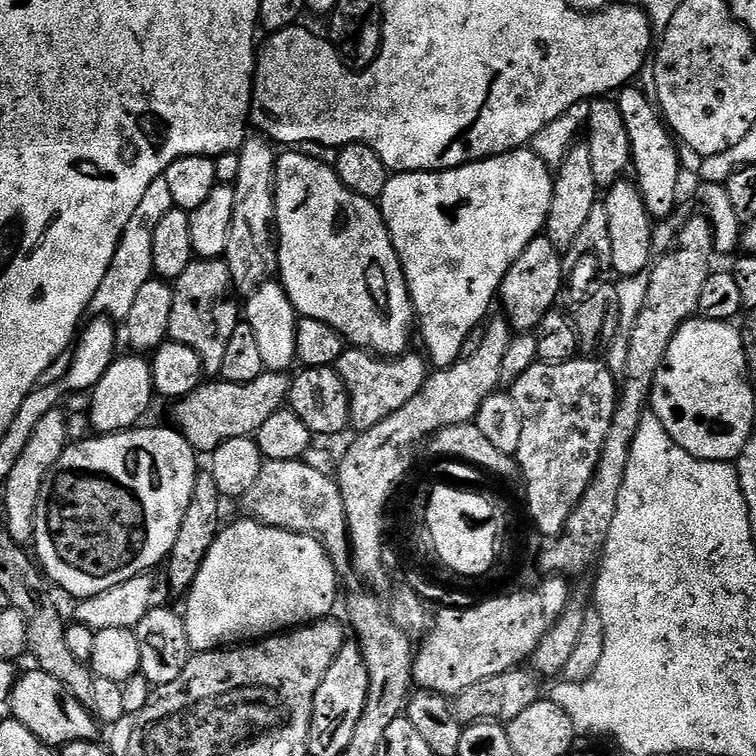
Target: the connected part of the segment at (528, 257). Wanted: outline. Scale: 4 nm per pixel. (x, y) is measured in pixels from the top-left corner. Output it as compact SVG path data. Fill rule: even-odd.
M543 234L536 237L522 250L522 254L510 266L504 276L498 293L498 304L504 307L503 319L516 334L531 333L542 322L544 315L553 311L556 299L560 296L560 283L566 279L561 249L552 245Z

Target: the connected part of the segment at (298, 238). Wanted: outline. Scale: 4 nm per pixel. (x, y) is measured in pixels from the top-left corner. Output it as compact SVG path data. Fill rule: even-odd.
M288 150L285 154L277 155L276 158L276 223L274 225L275 235L278 237L278 251L276 264L278 265L278 280L284 285L290 302L296 307L300 316L318 318L318 322L326 322L326 326L334 326L338 334L343 336L349 345L374 350L375 355L381 358L402 356L409 351L408 327L414 324L414 309L412 307L412 296L408 292L408 283L404 277L404 271L400 265L398 254L394 250L394 242L386 230L386 222L380 213L380 206L377 201L362 198L362 194L354 194L338 178L335 167L332 164L324 164L313 157L304 156L297 150Z

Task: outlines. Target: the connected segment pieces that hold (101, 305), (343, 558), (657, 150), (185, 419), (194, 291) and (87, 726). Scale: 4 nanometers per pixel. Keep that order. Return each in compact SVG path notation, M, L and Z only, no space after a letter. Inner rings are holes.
M162 178L150 182L150 190L142 194L142 202L138 202L138 210L134 210L134 218L130 218L122 234L118 250L110 262L110 270L106 270L106 278L102 278L98 294L94 294L91 306L93 313L111 317L116 322L122 322L130 314L130 306L134 306L138 290L142 290L142 286L146 286L146 282L154 276L154 226L166 218L173 206L166 182Z
M265 460L254 486L242 497L242 504L249 517L268 524L271 528L285 528L312 536L332 559L332 566L343 570L350 564L348 523L342 506L340 487L329 473L314 470L303 460L274 462Z
M625 86L619 89L618 103L626 122L626 134L632 143L631 171L636 171L634 183L646 202L648 215L665 218L672 215L678 205L676 191L680 188L680 156L676 153L677 141L667 123L662 119L657 105L648 100L640 86Z
M264 371L254 382L235 384L217 379L215 382L201 382L194 391L175 401L171 423L190 442L198 454L215 452L222 442L230 438L252 438L270 418L270 414L279 412L288 403L290 380L283 372Z
M223 258L193 259L192 264L186 266L186 270L182 270L182 274L175 280L172 293L174 306L170 306L170 339L182 346L190 346L190 350L198 354L205 373L212 378L219 377L226 345L234 335L236 325L242 320L242 308L239 303L236 305L237 297L234 295L227 262Z
M41 670L33 671L25 676L23 673L12 687L10 709L12 708L11 715L17 722L26 726L30 734L34 734L53 750L59 750L75 740L96 740L98 721L87 703L58 678Z

